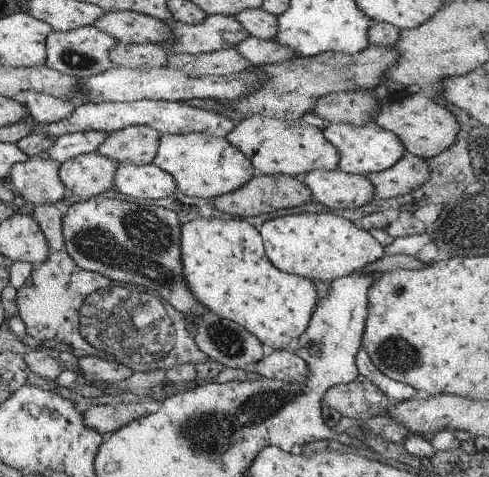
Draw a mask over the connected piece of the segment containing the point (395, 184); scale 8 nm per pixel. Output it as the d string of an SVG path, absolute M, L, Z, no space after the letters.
M407 152L392 167L366 177L375 187L375 197L387 200L420 188L431 177L433 168L424 158Z

